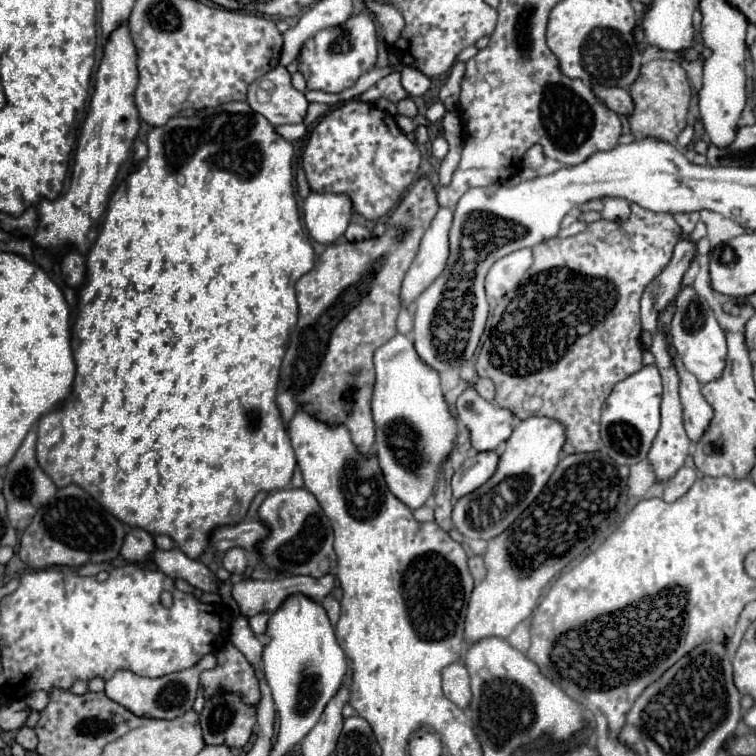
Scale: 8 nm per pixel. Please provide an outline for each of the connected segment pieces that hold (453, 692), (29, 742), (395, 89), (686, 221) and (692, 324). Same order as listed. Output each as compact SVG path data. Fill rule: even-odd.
M455 662L443 670L443 692L461 710L465 710L469 706L469 702L471 702L469 672L463 664Z
M23 726L23 728L19 728L19 730L17 730L15 742L17 742L17 744L21 744L25 750L35 750L35 746L37 746L37 734L35 734L35 730L33 730L33 728Z
M393 72L393 74L385 76L383 80L379 80L375 86L371 86L367 92L363 92L359 98L363 102L369 102L369 104L373 104L379 98L387 98L391 102L399 102L399 100L407 98L407 92L401 86L401 74Z
M675 214L673 218L677 220L677 224L681 226L683 232L691 234L691 232L695 230L695 224L697 224L697 220L699 220L699 214Z
M693 288L681 290L681 294L677 296L677 314L671 322L671 336L673 336L673 344L677 348L679 358L683 360L685 368L691 374L695 374L701 384L721 378L721 374L725 370L725 360L727 360L725 332L721 330L715 314L707 306L705 298L699 298Z

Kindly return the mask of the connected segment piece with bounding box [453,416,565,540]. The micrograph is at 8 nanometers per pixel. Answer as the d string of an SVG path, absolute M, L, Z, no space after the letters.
M531 416L521 420L521 424L512 432L495 474L475 492L459 498L453 508L453 524L465 538L491 540L505 532L539 496L559 462L565 444L565 428L561 422L547 416Z

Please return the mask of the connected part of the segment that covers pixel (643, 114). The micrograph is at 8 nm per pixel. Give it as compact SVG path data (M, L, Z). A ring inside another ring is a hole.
M651 60L643 64L639 78L629 88L629 94L635 104L635 110L629 116L631 134L637 140L651 136L677 144L679 132L687 126L687 112L691 104L691 88L681 64L671 60Z

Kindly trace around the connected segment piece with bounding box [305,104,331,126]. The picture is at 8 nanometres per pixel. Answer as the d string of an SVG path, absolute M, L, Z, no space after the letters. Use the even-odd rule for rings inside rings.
M311 104L309 106L309 114L307 114L307 118L305 118L305 124L307 126L311 126L311 124L315 124L321 116L325 116L327 112L329 112L329 104Z

